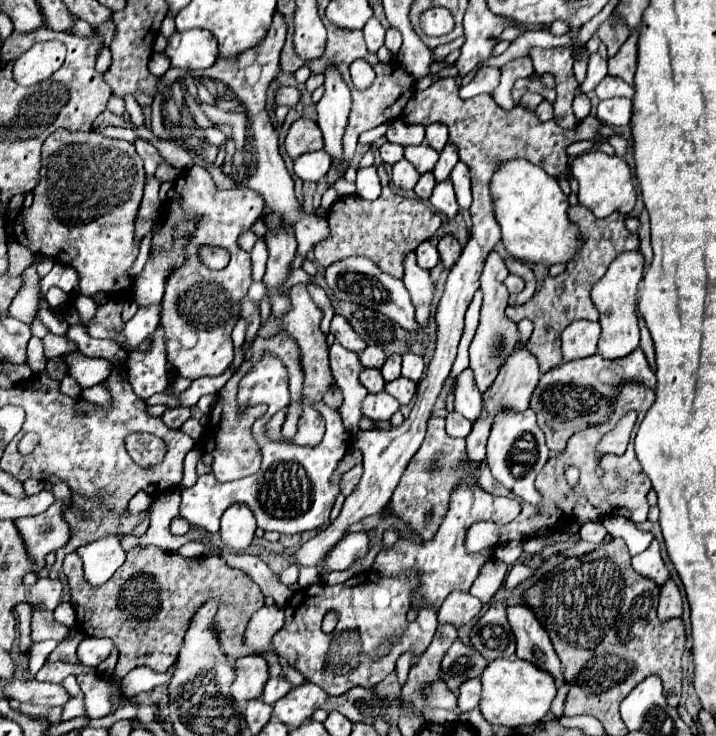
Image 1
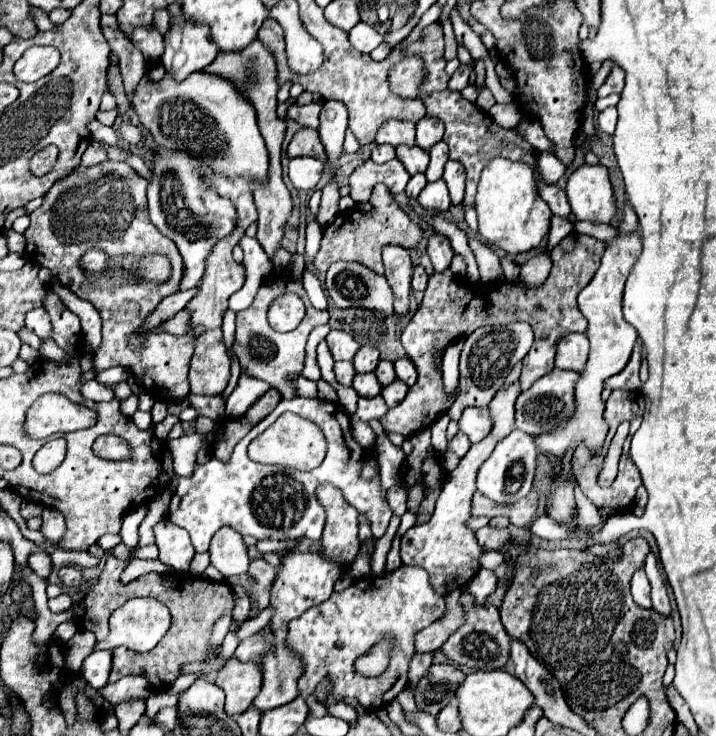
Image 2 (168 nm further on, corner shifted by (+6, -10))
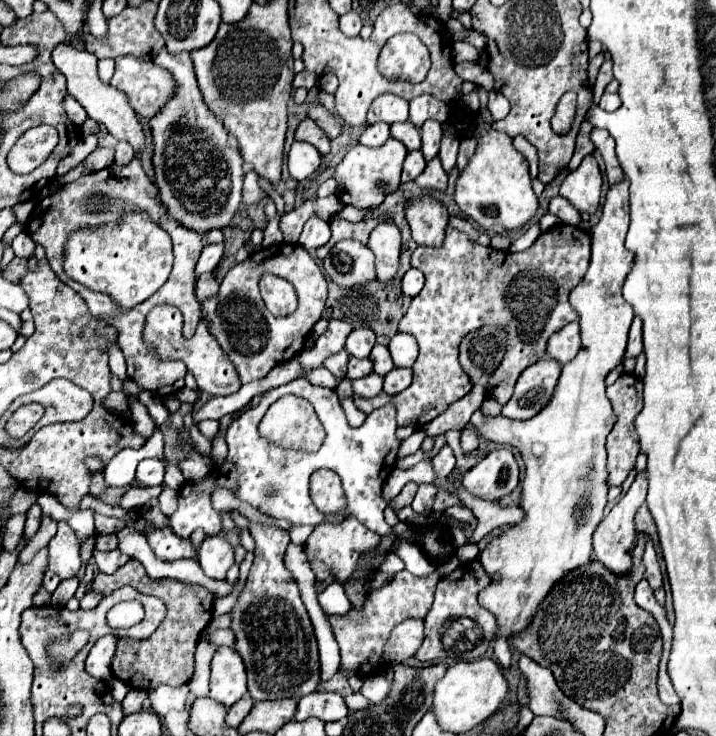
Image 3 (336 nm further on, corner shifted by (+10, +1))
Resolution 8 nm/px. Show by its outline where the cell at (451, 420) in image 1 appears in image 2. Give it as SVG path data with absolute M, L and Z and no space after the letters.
M458 431L458 433L456 433L456 437L454 437L454 439L452 439L452 443L450 443L450 449L452 449L458 457L462 457L464 453L468 453L470 445L472 445L472 443L470 443L470 439L468 439L462 431Z

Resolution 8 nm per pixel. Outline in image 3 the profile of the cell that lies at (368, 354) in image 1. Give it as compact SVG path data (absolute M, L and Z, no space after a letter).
M356 328L348 336L346 350L354 358L368 358L372 348L374 348L374 344L376 344L376 334L370 328Z

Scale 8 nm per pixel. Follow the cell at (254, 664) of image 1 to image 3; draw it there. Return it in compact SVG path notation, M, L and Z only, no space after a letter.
M220 646L212 658L210 698L218 700L226 708L238 702L246 694L246 668L240 654L234 648Z

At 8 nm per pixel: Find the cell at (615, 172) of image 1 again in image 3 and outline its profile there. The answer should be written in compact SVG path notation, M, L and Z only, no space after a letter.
M588 154L582 160L582 164L564 178L560 186L560 194L578 212L588 212L588 214L594 214L598 210L600 192L602 192L602 174L592 154Z

